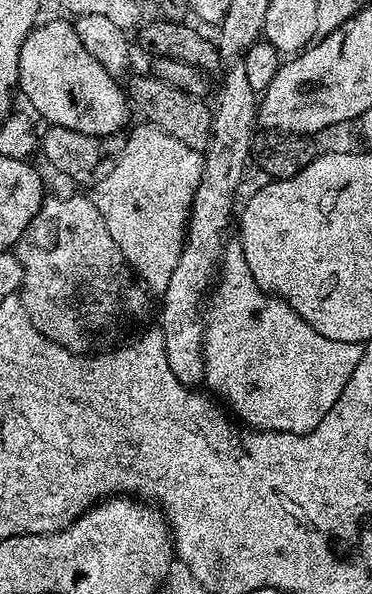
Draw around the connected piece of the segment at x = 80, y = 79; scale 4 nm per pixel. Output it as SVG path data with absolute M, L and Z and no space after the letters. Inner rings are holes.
M70 20L36 24L21 47L18 88L36 109L34 112L50 125L69 127L69 131L81 131L81 135L110 138L110 133L126 123L129 110L129 98L119 84L85 51L85 43L77 39Z

